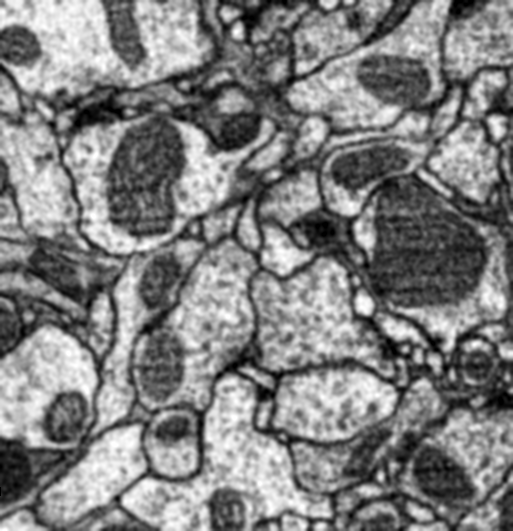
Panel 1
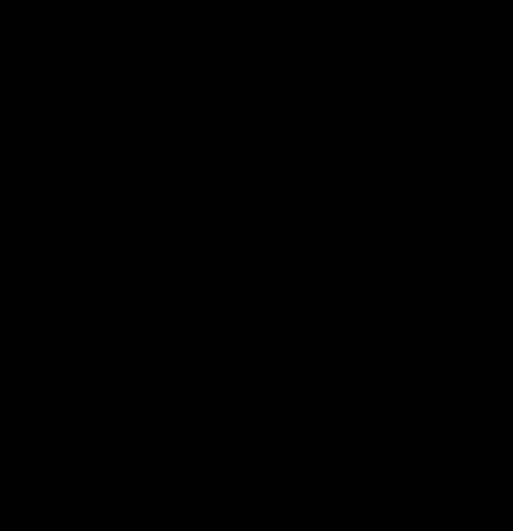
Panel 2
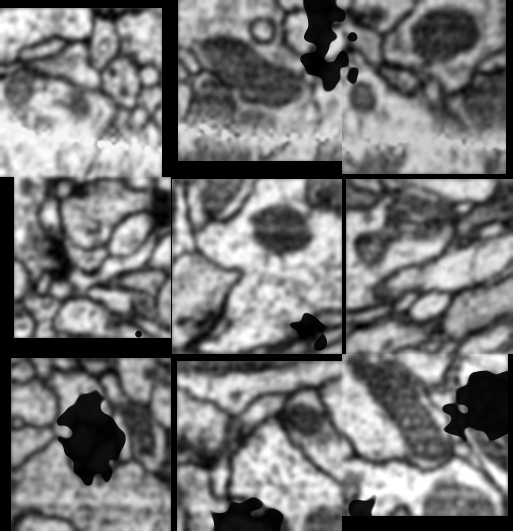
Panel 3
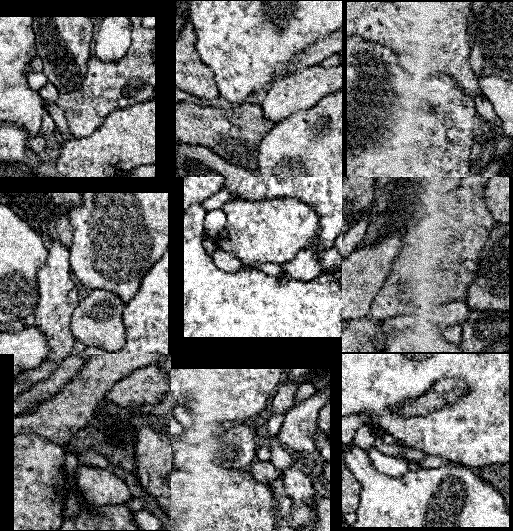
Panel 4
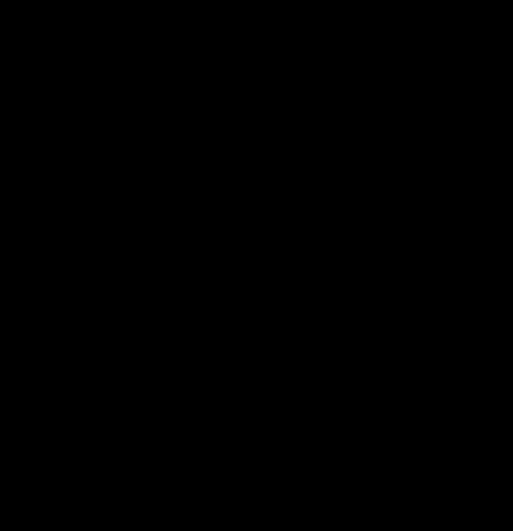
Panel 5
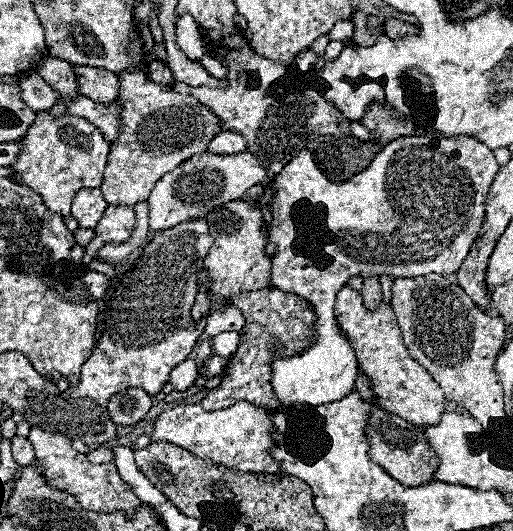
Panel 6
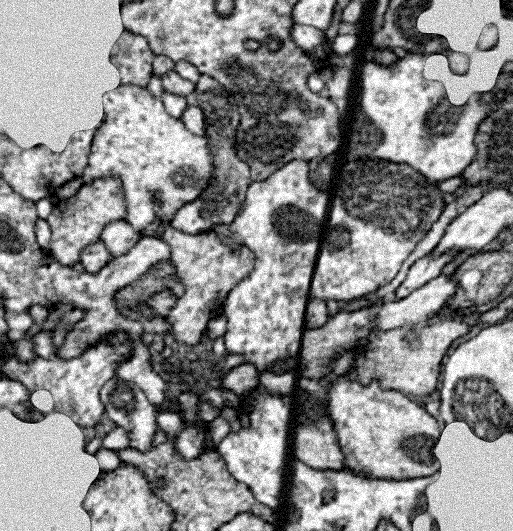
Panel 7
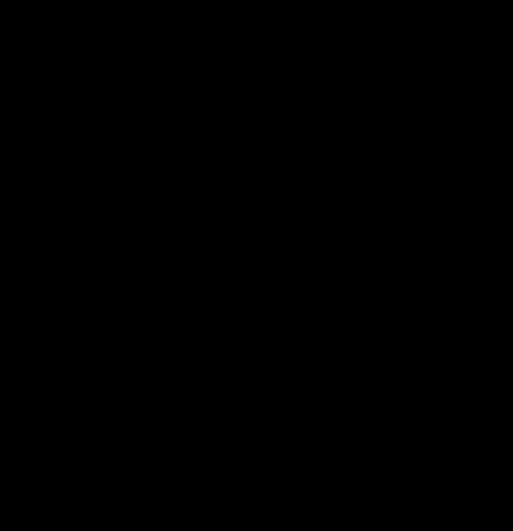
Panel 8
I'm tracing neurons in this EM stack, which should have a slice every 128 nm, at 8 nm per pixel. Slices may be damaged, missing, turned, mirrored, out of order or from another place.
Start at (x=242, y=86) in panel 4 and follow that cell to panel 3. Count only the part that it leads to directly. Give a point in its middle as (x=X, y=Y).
(x=297, y=261)

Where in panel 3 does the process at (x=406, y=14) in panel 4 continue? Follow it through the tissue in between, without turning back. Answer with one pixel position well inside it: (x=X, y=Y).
(x=126, y=240)

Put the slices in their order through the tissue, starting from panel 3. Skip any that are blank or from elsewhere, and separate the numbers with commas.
3, 7, 6, 1, 4

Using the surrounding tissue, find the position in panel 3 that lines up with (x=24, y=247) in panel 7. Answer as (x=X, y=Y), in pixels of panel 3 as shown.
(x=44, y=229)

